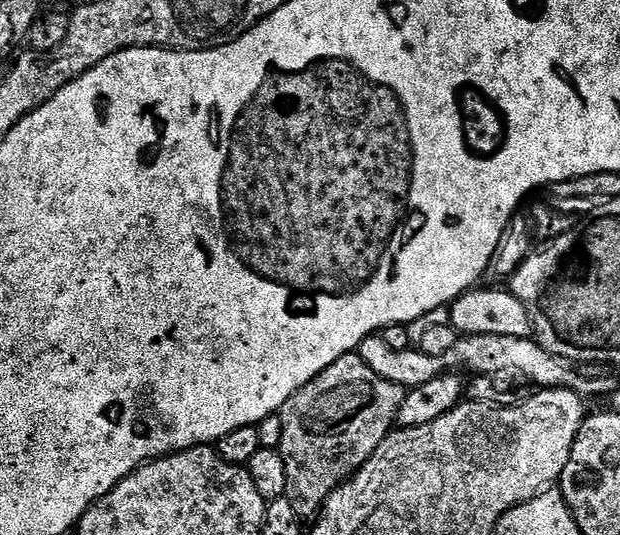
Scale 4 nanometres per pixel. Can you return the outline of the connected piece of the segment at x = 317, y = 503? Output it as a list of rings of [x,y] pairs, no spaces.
[[[360,352],[344,353],[331,367],[327,367],[315,379],[311,379],[295,395],[287,399],[285,406],[279,410],[283,423],[283,439],[279,452],[283,455],[283,467],[287,467],[287,491],[295,515],[303,519],[313,519],[320,514],[327,498],[344,485],[357,470],[371,459],[371,455],[383,439],[394,432],[397,412],[403,403],[407,390],[402,385],[391,383],[377,375],[363,363]]]

